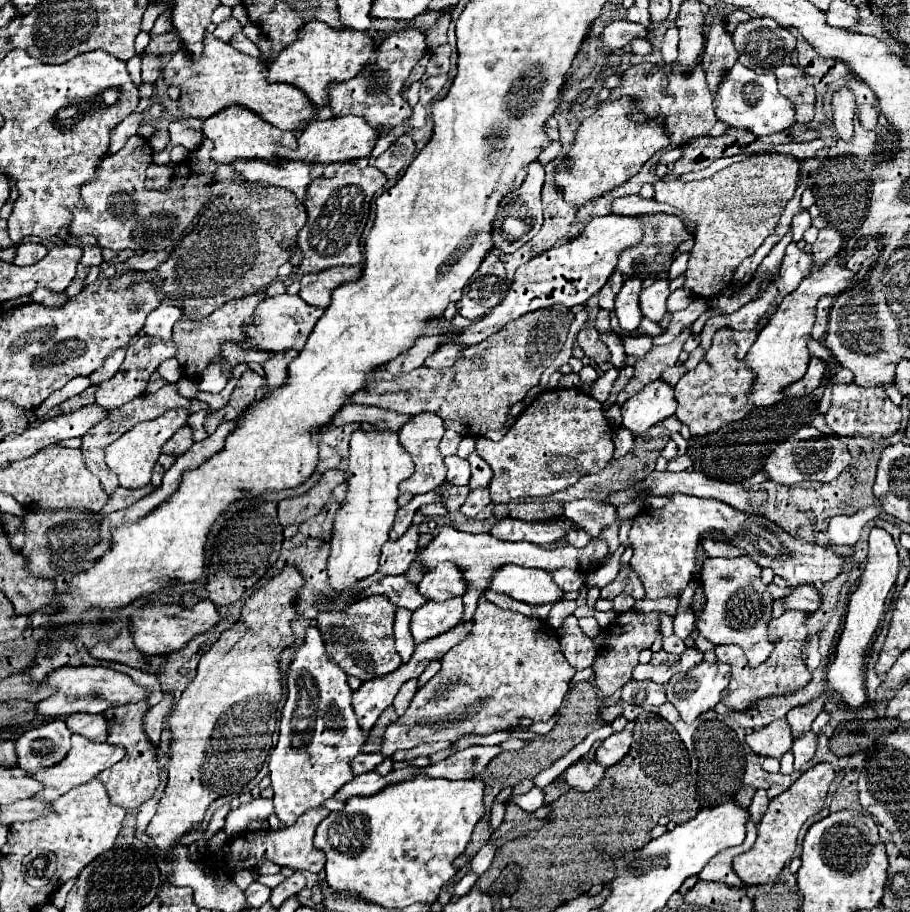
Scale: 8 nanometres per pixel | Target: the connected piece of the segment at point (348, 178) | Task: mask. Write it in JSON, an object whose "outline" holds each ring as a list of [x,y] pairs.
{"outline":[[[341,163],[339,173],[333,179],[319,177],[309,187],[307,223],[297,233],[299,247],[303,251],[303,263],[299,265],[305,273],[319,273],[337,265],[359,265],[361,263],[361,235],[369,217],[369,205],[377,191],[387,183],[387,177],[377,167],[359,169],[355,163]]]}

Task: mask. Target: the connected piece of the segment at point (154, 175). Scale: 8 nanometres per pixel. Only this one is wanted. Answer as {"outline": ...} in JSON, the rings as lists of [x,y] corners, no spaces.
{"outline":[[[151,163],[149,169],[147,169],[147,187],[151,189],[157,189],[157,191],[163,191],[167,189],[169,181],[173,177],[173,171],[169,169],[169,165],[157,165],[157,163]]]}

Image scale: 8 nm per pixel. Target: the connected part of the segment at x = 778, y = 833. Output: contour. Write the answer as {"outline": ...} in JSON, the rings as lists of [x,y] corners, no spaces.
{"outline":[[[817,763],[809,771],[801,773],[801,777],[789,787],[789,791],[783,791],[781,795],[771,799],[771,805],[763,821],[759,823],[759,835],[753,849],[737,855],[733,861],[733,869],[745,885],[765,885],[779,875],[779,871],[785,867],[785,863],[791,859],[795,851],[797,835],[803,823],[823,809],[829,785],[835,777],[837,777],[837,771],[829,763]]]}

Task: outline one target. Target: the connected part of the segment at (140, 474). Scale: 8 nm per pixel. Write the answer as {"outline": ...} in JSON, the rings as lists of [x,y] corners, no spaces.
{"outline":[[[171,409],[167,411],[163,417],[157,417],[155,421],[143,421],[139,425],[135,425],[131,431],[127,431],[123,437],[119,437],[117,441],[113,441],[107,447],[107,465],[111,465],[111,471],[117,473],[119,477],[119,485],[125,489],[141,489],[151,481],[151,471],[161,455],[161,447],[163,443],[179,429],[183,427],[183,423],[187,423],[189,413],[183,409]]]}

